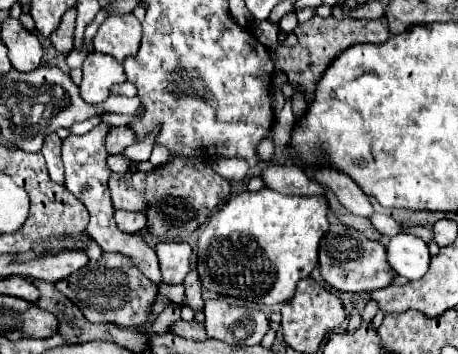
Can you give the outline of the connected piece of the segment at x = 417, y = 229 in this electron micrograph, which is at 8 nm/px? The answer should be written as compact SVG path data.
M415 225L409 228L404 228L404 233L413 234L420 237L425 243L434 239L433 231L430 227L425 227L421 225Z

